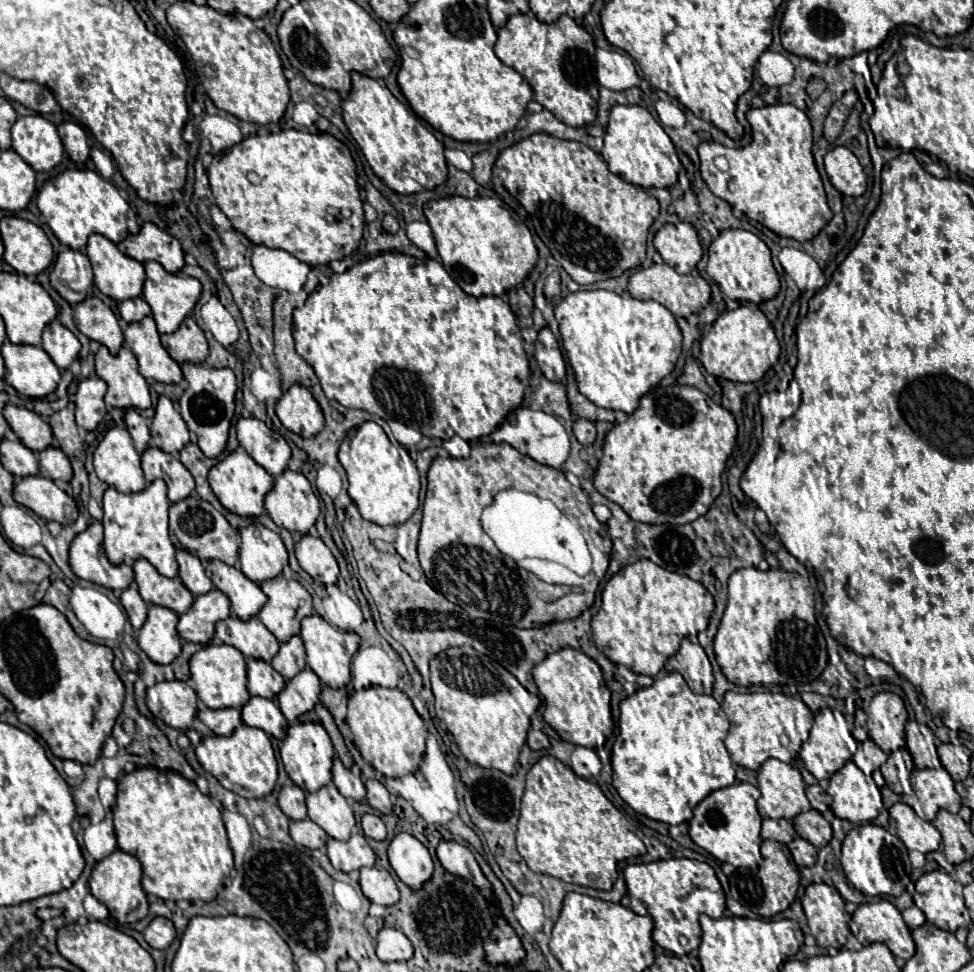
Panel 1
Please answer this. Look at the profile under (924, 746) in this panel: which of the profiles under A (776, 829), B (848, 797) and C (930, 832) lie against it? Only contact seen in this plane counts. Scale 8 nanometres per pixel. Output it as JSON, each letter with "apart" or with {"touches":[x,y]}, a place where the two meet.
{"A":"apart","B":"apart","C":"apart"}

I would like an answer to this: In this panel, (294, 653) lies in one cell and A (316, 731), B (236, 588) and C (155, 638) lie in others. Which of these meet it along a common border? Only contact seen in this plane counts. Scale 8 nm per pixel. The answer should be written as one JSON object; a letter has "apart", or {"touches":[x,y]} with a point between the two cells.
{"A":"apart","B":"apart","C":"apart"}

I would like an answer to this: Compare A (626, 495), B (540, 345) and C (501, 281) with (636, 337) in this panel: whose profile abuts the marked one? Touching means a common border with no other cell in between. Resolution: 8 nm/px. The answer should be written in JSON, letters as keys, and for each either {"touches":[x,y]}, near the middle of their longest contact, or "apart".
{"A":{"touches":[641,397]},"B":{"touches":[564,357]},"C":"apart"}

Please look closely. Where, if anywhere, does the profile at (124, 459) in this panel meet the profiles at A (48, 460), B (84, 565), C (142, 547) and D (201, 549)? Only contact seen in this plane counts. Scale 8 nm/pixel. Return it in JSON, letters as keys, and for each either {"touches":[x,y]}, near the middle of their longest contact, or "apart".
{"A":"apart","B":"apart","C":{"touches":[127,493]},"D":"apart"}

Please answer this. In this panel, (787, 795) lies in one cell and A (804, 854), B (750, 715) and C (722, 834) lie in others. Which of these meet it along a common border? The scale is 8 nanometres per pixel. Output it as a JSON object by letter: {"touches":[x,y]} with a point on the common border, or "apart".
{"A":"apart","B":{"touches":[776,759]},"C":{"touches":[756,802]}}

